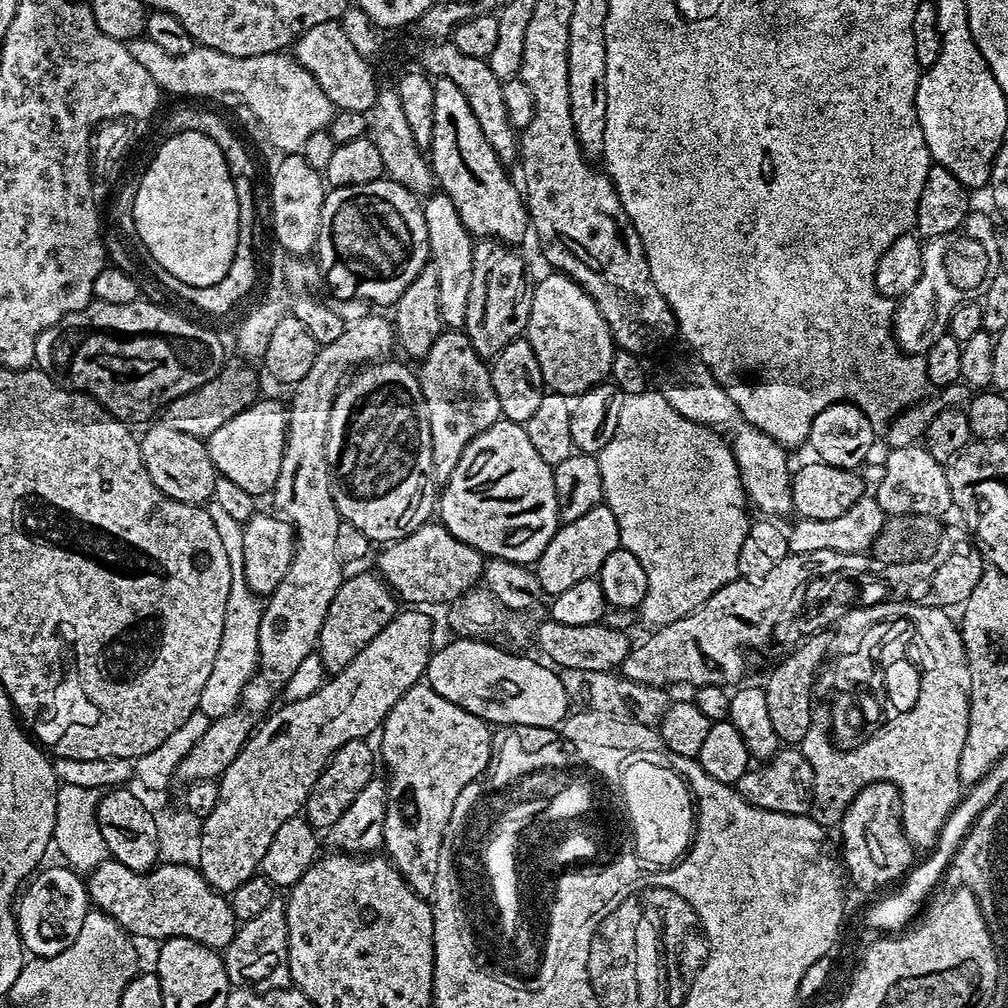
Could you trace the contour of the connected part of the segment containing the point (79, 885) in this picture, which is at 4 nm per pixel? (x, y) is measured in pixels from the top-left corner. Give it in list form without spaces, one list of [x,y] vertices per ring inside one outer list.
[[[67,866],[59,867],[41,867],[23,889],[20,904],[18,900],[14,908],[24,951],[36,958],[62,954],[62,950],[66,950],[66,946],[78,938],[78,930],[82,930],[82,922],[90,910],[88,885],[81,873]]]

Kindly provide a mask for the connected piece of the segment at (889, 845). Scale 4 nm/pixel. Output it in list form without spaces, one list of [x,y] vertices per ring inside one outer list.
[[[878,782],[863,788],[852,799],[852,805],[844,813],[843,828],[842,863],[851,883],[853,880],[862,891],[879,893],[895,885],[911,871],[914,865],[914,849],[904,833],[899,788],[886,782]]]

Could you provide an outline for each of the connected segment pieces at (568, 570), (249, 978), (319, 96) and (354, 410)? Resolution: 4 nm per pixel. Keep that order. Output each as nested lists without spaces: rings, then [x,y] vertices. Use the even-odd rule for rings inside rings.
[[[599,504],[590,514],[582,514],[578,522],[561,523],[556,529],[554,538],[546,546],[534,565],[534,571],[542,590],[549,597],[562,594],[574,582],[593,579],[599,573],[602,562],[606,562],[609,554],[620,547],[618,521],[607,504]]]
[[[276,898],[262,914],[237,927],[234,938],[223,949],[224,965],[232,988],[251,988],[253,992],[272,992],[275,988],[287,988],[288,974],[288,927],[286,926],[285,901]]]
[[[143,34],[134,40],[127,41],[126,45],[131,57],[146,69],[146,74],[150,74],[150,78],[154,78],[156,85],[165,93],[173,92],[176,96],[220,96],[223,92],[229,92],[230,95],[237,96],[243,107],[254,110],[258,122],[262,122],[262,126],[266,130],[269,145],[273,149],[276,147],[277,153],[299,153],[304,147],[306,138],[310,138],[310,134],[327,128],[329,122],[332,121],[334,106],[330,102],[330,98],[326,98],[326,94],[322,90],[322,86],[318,86],[314,74],[310,74],[310,70],[302,67],[296,61],[295,55],[271,52],[250,58],[234,58],[234,54],[222,54],[222,50],[203,46],[192,47],[190,54],[166,54],[166,50],[161,50]]]
[[[385,358],[379,362],[373,362],[361,367],[359,371],[341,387],[339,394],[336,396],[334,406],[330,410],[330,430],[326,438],[328,472],[332,475],[332,493],[334,494],[334,502],[340,511],[340,519],[349,520],[354,526],[358,526],[358,530],[362,530],[362,534],[366,534],[369,542],[376,542],[376,540],[380,540],[379,542],[391,542],[414,534],[414,530],[418,530],[423,524],[427,524],[433,519],[434,509],[438,504],[438,481],[432,469],[430,422],[428,421],[426,402],[422,398],[420,382],[417,373],[413,371],[413,369],[411,372],[406,365],[399,364],[398,361],[392,359],[393,358]]]

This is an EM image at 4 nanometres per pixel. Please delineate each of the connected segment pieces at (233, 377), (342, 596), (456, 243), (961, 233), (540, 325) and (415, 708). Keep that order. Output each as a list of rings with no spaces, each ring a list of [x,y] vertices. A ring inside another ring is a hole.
[[[225,363],[220,373],[210,378],[210,382],[190,390],[190,394],[174,398],[162,410],[162,423],[171,426],[173,430],[183,430],[185,434],[207,438],[210,434],[214,434],[214,430],[218,430],[218,426],[226,426],[226,422],[234,418],[234,414],[251,408],[261,395],[260,380],[256,377],[254,369],[247,368],[247,363],[241,363]]]
[[[375,571],[372,572],[360,572],[357,576],[349,575],[341,580],[338,586],[338,594],[334,594],[334,602],[330,602],[330,610],[326,614],[326,622],[322,622],[320,643],[318,645],[318,655],[325,673],[335,674],[346,670],[346,666],[350,666],[350,662],[354,662],[354,658],[358,658],[358,654],[362,650],[366,650],[366,646],[373,638],[378,638],[378,634],[382,634],[382,630],[397,614],[397,593],[388,587],[383,576]]]
[[[429,195],[423,201],[423,205],[430,263],[434,266],[434,270],[438,270],[438,310],[442,314],[442,322],[445,326],[452,330],[460,330],[466,322],[466,301],[470,299],[470,277],[474,275],[472,253],[474,238],[466,230],[466,226],[462,226],[462,218],[458,218],[458,210],[448,196]]]
[[[972,210],[958,230],[933,236],[924,244],[922,274],[918,282],[914,282],[914,290],[900,297],[892,318],[892,335],[896,337],[900,351],[909,354],[928,352],[938,338],[946,335],[950,318],[958,306],[971,300],[979,301],[988,293],[990,282],[994,282],[1002,270],[999,240],[991,218]]]
[[[558,271],[547,274],[535,281],[532,289],[526,338],[534,350],[534,358],[538,358],[545,385],[551,391],[575,398],[609,379],[614,351],[612,335],[598,306],[582,286]]]
[[[427,682],[416,684],[390,710],[379,729],[378,756],[392,771],[387,777],[383,851],[418,895],[431,897],[438,870],[438,850],[453,813],[454,802],[470,783],[488,771],[493,729],[482,718],[446,702]]]

